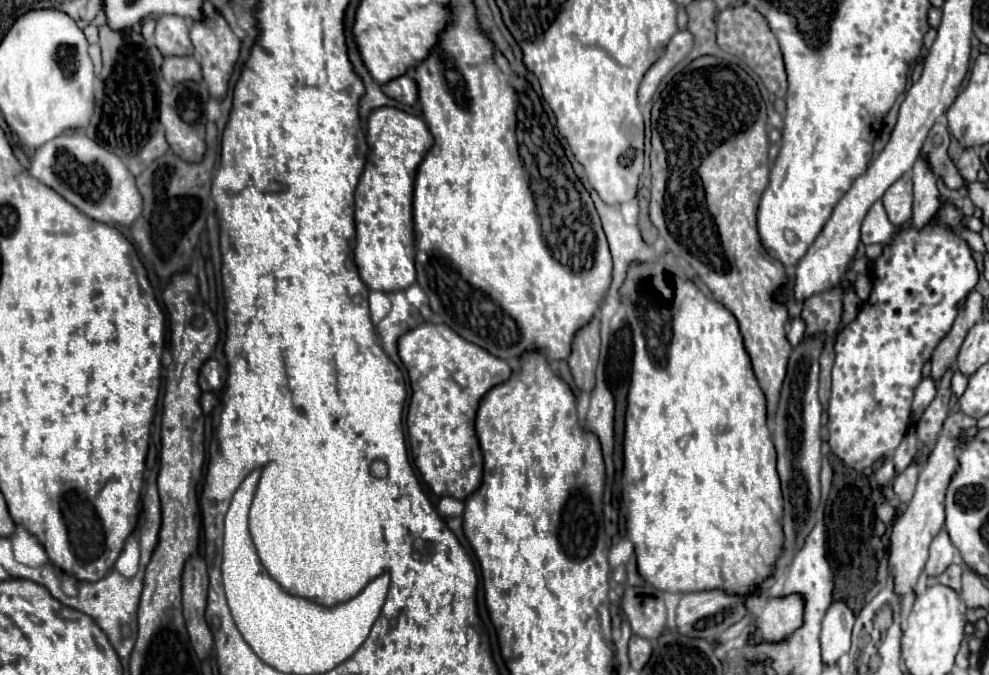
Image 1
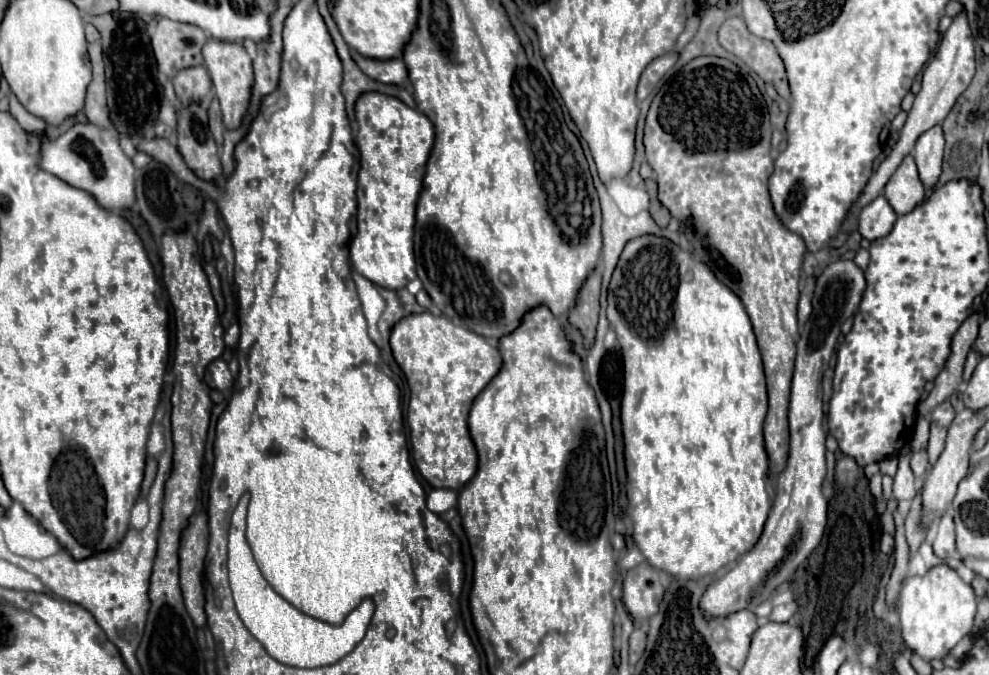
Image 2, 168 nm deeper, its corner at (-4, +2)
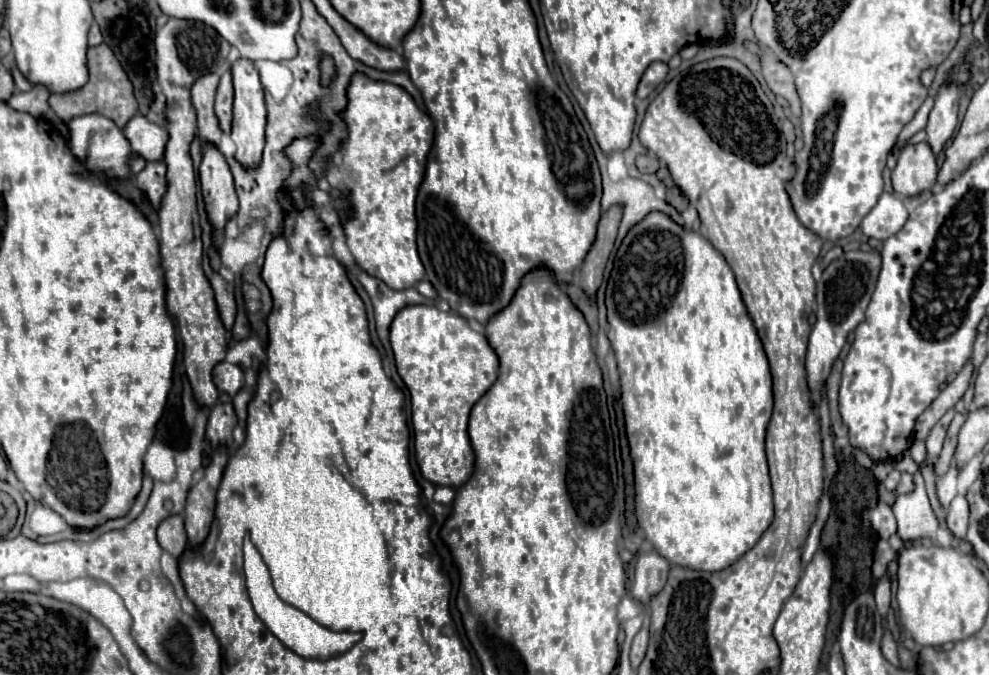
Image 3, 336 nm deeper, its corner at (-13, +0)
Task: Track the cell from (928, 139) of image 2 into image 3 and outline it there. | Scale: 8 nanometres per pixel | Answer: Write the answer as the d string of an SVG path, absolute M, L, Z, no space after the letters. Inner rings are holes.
M956 85L940 87L926 125L928 135L926 141L932 147L934 155L938 155L944 149L946 141L952 139L956 125L958 125L958 87Z

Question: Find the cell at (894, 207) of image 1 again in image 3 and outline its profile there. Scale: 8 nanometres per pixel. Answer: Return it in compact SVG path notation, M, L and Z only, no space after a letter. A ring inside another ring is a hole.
M906 145L900 151L898 165L892 171L892 185L904 199L914 199L930 193L936 185L938 165L930 145Z

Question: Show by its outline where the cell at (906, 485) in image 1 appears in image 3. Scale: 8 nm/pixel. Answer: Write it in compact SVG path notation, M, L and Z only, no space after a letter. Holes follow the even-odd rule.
M950 409L950 413L946 413L946 415L932 427L932 431L930 431L928 439L926 439L926 451L928 451L928 457L926 457L926 461L924 461L922 465L932 465L932 461L940 455L940 451L942 451L942 443L944 443L944 437L946 437L946 429L948 429L952 417L954 417L954 409Z

